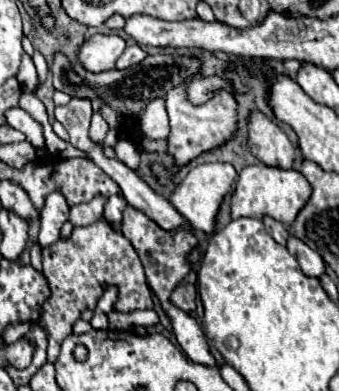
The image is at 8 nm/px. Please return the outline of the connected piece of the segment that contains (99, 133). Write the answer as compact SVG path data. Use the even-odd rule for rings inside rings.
M94 113L94 117L92 117L92 125L90 125L90 139L98 143L98 141L104 139L106 133L108 133L108 125L106 125L106 121L104 121L98 113Z

